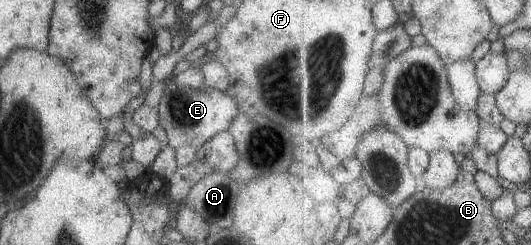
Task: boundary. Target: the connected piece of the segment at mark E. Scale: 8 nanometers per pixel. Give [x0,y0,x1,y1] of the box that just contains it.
[159,79,238,149]

